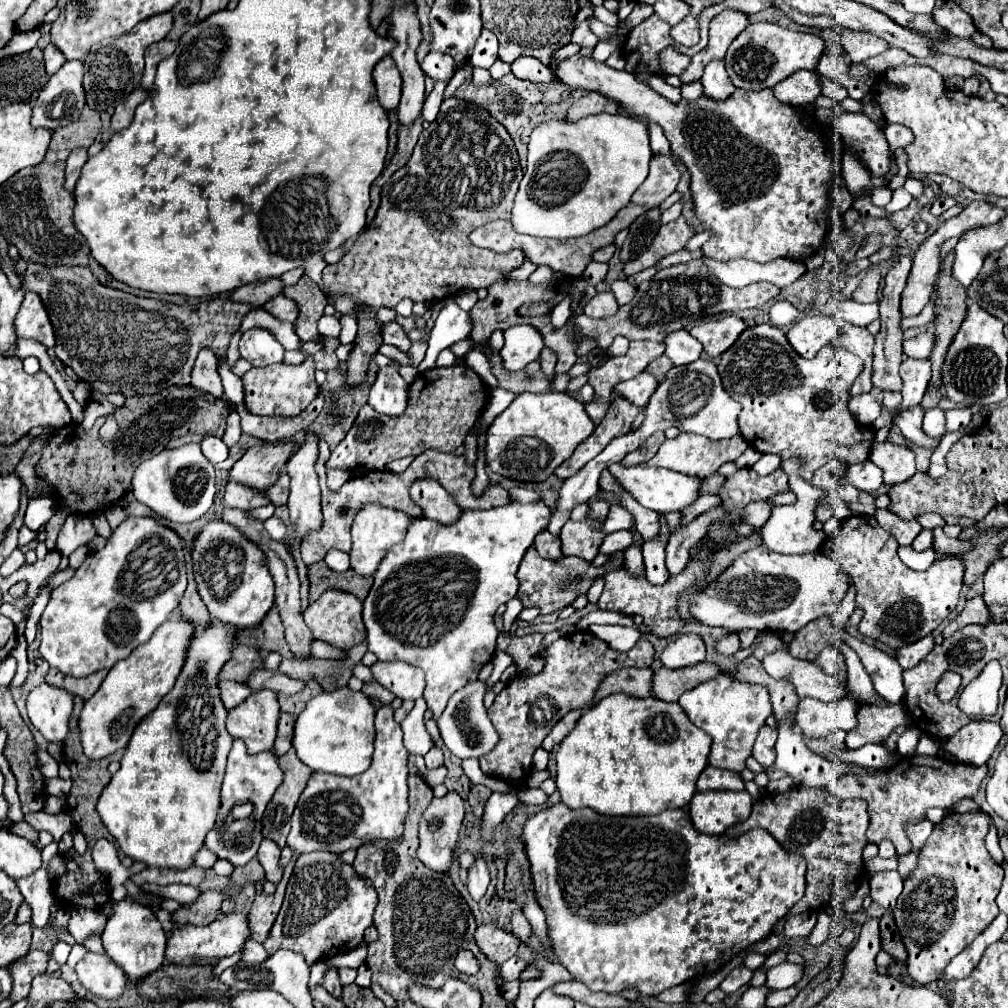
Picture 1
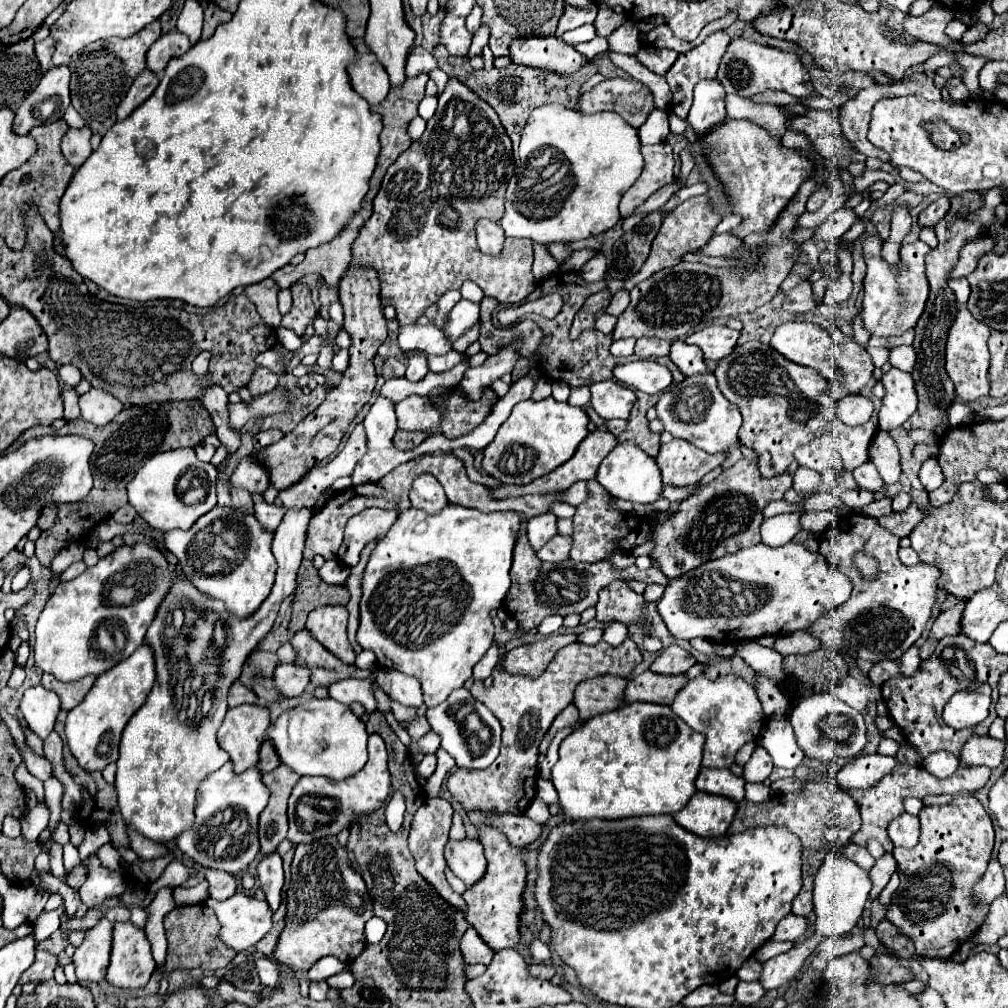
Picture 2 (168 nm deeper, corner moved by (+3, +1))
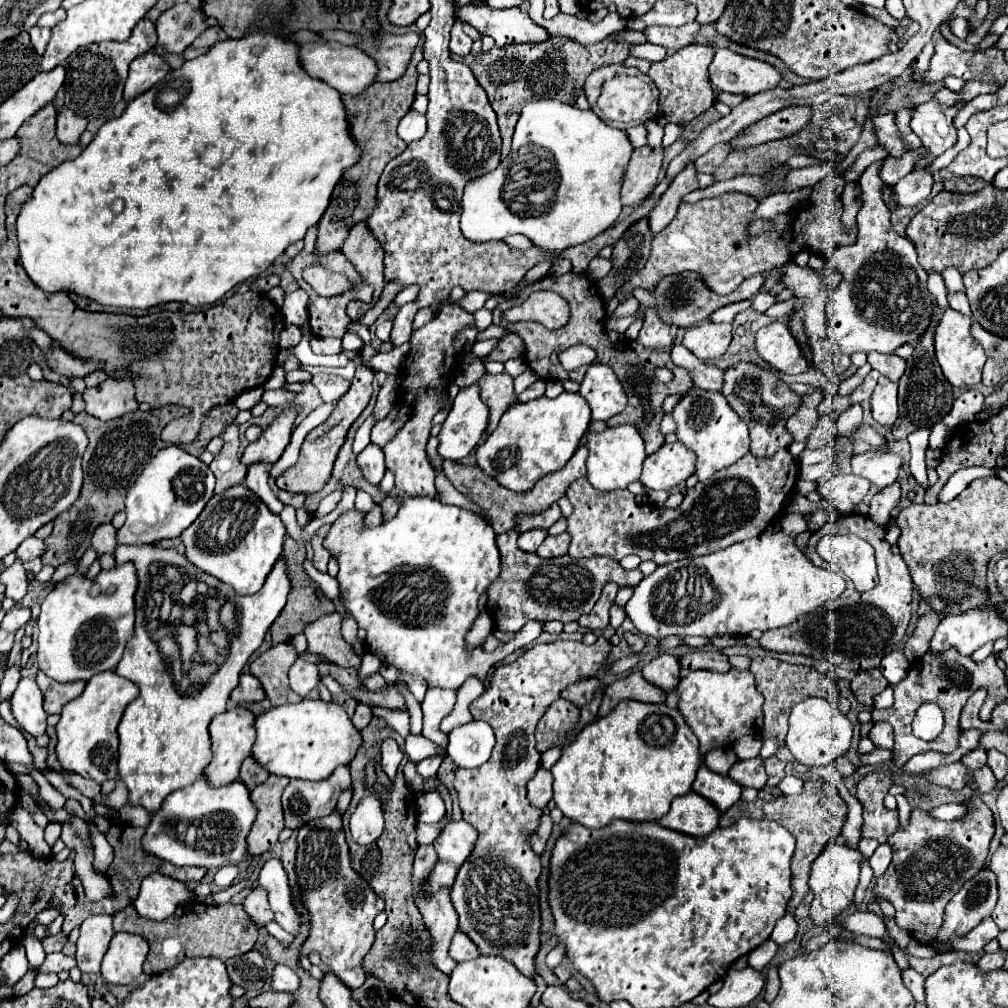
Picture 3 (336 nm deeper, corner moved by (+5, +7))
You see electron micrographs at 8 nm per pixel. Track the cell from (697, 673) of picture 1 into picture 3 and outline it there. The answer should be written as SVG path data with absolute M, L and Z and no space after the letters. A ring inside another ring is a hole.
M630 673L628 677L608 685L596 719L606 717L620 701L626 701L626 699L634 699L642 703L664 703L664 693L658 693L658 687L650 685L640 673Z

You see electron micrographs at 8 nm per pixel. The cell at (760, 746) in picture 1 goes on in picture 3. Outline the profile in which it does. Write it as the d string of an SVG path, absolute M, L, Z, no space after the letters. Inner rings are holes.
M760 757L746 759L746 761L736 761L732 769L728 771L728 777L732 777L738 785L742 787L752 787L752 789L762 789L768 781L768 775L764 771L764 763Z

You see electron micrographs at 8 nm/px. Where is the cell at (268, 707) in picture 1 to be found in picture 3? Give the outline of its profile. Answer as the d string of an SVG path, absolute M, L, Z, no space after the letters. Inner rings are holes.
M232 707L226 713L216 715L210 723L210 739L212 739L212 761L204 769L204 777L208 779L210 785L222 787L222 785L228 785L230 781L238 779L240 765L250 755L250 749L252 749L254 739L256 739L254 715L242 707Z

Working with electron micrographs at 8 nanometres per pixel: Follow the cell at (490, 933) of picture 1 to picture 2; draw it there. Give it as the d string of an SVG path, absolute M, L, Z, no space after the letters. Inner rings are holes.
M472 925L466 929L466 933L460 939L460 951L468 965L474 965L474 963L488 965L494 957L494 951L484 943L484 939L480 939L478 931Z

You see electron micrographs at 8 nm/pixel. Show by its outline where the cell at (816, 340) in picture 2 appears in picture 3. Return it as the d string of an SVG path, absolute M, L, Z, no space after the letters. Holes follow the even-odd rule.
M774 321L762 327L754 335L754 349L772 369L780 373L796 375L810 369L802 355L800 345L796 343L786 323L782 321Z

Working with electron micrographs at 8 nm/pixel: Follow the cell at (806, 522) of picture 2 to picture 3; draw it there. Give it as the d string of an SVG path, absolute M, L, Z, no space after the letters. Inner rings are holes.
M786 513L786 515L782 515L780 527L782 527L782 531L788 533L788 535L798 535L798 533L802 533L802 531L808 529L808 527L806 527L806 519L804 519L804 515L800 515L800 513Z

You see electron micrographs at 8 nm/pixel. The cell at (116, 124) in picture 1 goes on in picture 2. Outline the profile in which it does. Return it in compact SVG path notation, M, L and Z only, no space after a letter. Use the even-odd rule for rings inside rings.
M150 71L140 73L140 75L136 77L136 81L132 83L132 87L128 89L126 97L122 99L120 107L116 109L116 117L118 117L118 121L126 119L136 107L140 107L140 105L154 93L156 85L158 85L158 77L156 77L154 73L150 73Z

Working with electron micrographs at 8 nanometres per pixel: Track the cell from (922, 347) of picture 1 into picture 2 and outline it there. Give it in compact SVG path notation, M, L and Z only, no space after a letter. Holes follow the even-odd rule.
M900 345L900 347L894 347L890 351L890 359L888 359L894 367L898 369L904 369L904 371L912 371L912 367L916 365L916 353L914 353L914 347L912 345Z

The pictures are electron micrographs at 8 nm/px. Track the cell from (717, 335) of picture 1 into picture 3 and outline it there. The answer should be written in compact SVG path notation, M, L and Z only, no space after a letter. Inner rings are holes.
M704 321L692 329L686 331L682 345L690 349L698 359L718 359L726 353L732 339L732 327L730 325L716 325L710 321Z

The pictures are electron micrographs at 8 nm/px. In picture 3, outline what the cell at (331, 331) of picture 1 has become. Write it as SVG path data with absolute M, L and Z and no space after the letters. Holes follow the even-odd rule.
M346 333L344 339L342 339L342 345L344 345L344 351L358 353L364 347L364 341L356 333Z

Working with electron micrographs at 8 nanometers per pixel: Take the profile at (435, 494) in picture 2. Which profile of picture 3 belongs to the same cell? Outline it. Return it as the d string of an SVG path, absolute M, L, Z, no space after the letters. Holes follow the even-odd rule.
M446 305L436 311L434 319L412 333L410 351L400 369L400 383L398 383L398 399L406 403L412 411L408 421L402 429L382 447L386 469L396 475L396 489L404 491L406 495L414 497L436 497L434 487L434 469L426 457L426 443L432 429L432 417L440 411L440 397L448 393L450 379L458 371L458 353L454 349L456 335L474 325L474 315L466 313L456 305ZM410 375L410 377L406 377Z

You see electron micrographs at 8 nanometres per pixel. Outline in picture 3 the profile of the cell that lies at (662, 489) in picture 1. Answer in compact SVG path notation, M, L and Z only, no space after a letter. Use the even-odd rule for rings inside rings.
M634 425L606 427L600 433L588 431L586 445L588 445L588 459L586 459L588 473L586 473L586 477L596 489L600 489L600 491L626 489L628 483L638 481L646 453L644 453L644 441L642 441L638 429L634 429Z

